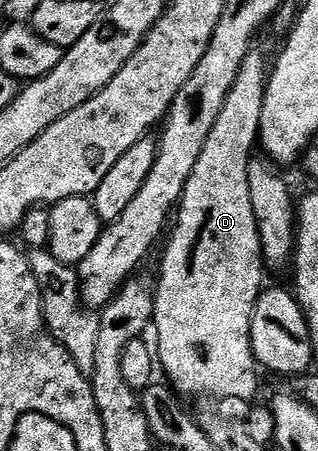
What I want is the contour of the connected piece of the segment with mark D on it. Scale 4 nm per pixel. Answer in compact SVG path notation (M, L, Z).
M252 48L246 59L242 59L242 71L238 71L238 77L222 103L222 111L214 122L214 131L210 131L210 139L206 139L206 147L202 147L202 155L198 155L194 171L190 171L190 179L174 213L174 224L166 237L168 246L160 261L160 286L157 284L154 289L154 353L159 368L168 372L171 388L185 398L233 397L252 401L260 389L260 381L256 378L258 362L252 354L250 323L256 301L266 285L266 266L258 223L254 219L254 203L250 203L248 164L254 159L252 148L255 150L258 145L269 72L269 62L264 62L259 48Z

